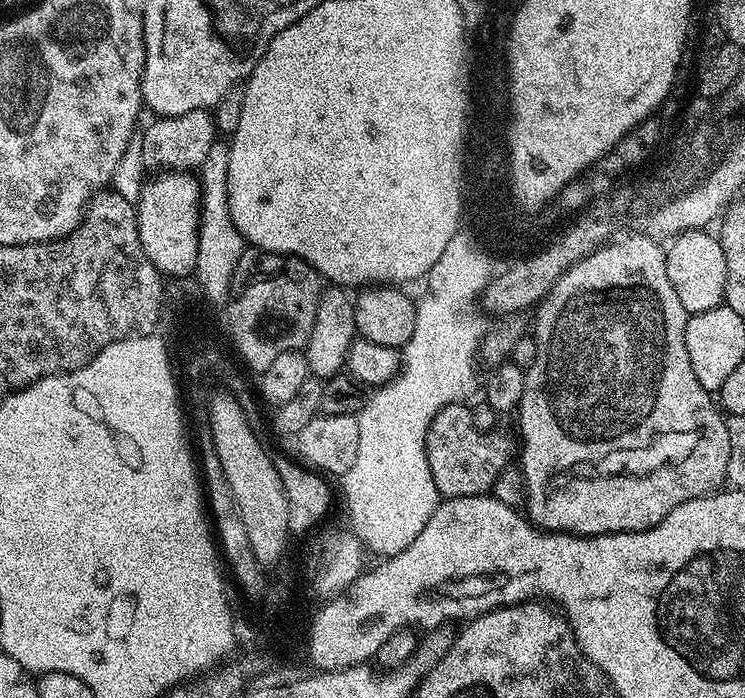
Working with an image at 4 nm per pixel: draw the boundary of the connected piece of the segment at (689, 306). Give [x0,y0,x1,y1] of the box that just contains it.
[666,230,727,314]

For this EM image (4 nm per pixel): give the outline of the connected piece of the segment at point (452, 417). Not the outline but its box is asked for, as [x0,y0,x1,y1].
[426,403,514,497]

